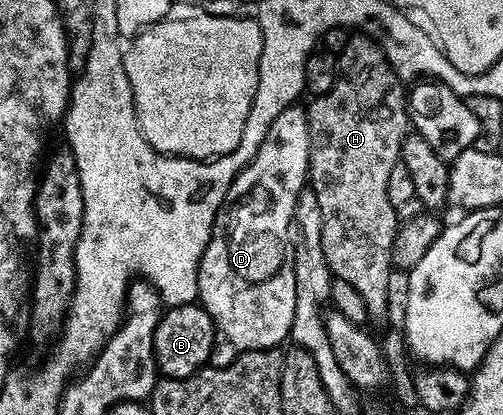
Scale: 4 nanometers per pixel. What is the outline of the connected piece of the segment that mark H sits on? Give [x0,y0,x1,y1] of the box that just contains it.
[305,33,409,317]

